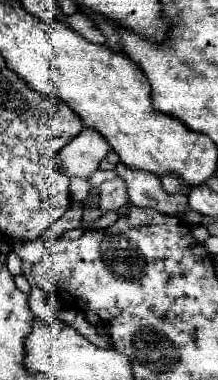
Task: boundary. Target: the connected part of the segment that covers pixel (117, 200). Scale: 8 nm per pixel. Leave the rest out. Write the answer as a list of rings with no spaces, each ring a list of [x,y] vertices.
[[[115,177],[111,181],[105,181],[99,187],[99,209],[103,213],[123,207],[127,203],[127,199],[129,199],[129,195],[127,195],[125,181],[119,179],[119,177]]]

